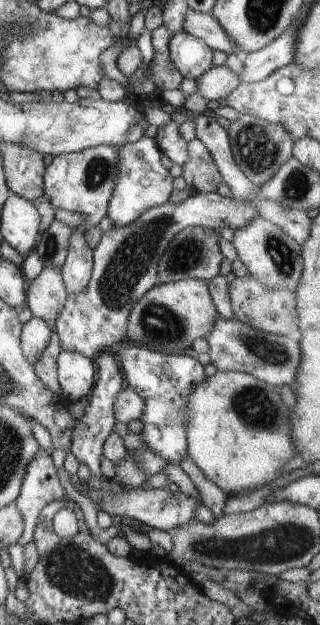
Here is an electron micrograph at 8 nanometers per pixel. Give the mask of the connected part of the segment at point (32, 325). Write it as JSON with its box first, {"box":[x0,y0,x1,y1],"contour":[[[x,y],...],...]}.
{"box":[20,316,53,364],"contour":[[[33,316],[21,328],[20,340],[24,356],[30,364],[34,364],[36,359],[44,352],[44,349],[51,341],[53,330],[40,317]]]}

